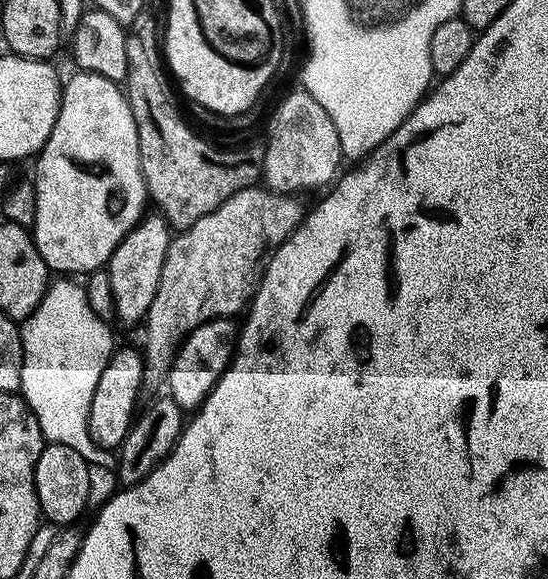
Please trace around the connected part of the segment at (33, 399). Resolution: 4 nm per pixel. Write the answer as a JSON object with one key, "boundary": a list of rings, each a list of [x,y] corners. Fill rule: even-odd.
{"boundary":[[[73,280],[54,281],[45,291],[43,300],[35,308],[35,312],[24,319],[21,331],[21,388],[20,397],[29,405],[29,411],[39,420],[41,435],[46,443],[55,446],[75,448],[79,456],[93,468],[109,468],[114,465],[115,454],[105,450],[95,440],[91,440],[89,431],[89,413],[91,400],[95,396],[95,384],[99,384],[99,376],[103,376],[103,368],[107,368],[107,360],[113,354],[115,343],[109,331],[110,323],[104,318],[95,316],[85,299],[84,285]]]}

